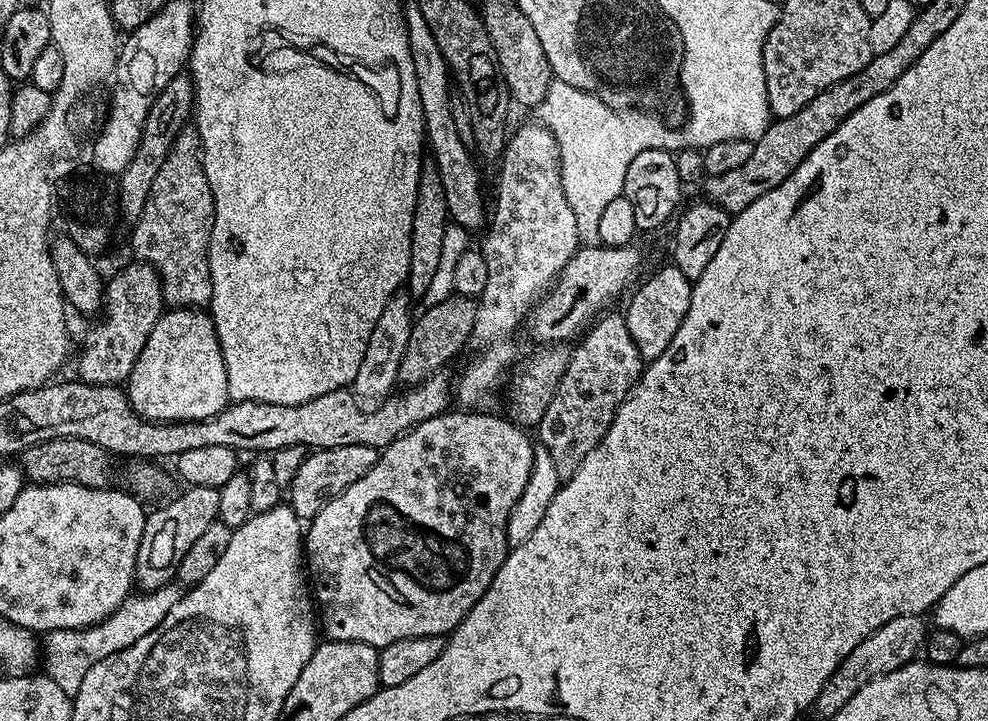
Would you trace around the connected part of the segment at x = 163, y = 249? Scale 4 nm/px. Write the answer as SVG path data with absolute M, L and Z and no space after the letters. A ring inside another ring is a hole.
M185 126L178 134L174 146L170 146L170 154L166 154L166 162L162 162L162 170L158 170L150 186L150 198L146 198L146 206L142 206L142 214L131 225L132 252L136 255L133 257L156 270L160 276L164 303L169 309L199 308L204 310L211 305L212 279L210 278L208 247L210 246L210 230L213 226L214 198L210 190L210 182L206 182L204 157L200 155L200 135L195 127Z

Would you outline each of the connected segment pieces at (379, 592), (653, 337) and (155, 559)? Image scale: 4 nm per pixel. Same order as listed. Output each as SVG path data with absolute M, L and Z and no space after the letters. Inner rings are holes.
M449 410L414 426L383 449L377 455L374 466L370 466L370 470L366 470L358 482L322 506L320 513L312 517L302 540L302 548L306 553L306 572L310 577L310 588L318 609L318 624L327 639L362 642L379 650L402 638L447 637L463 622L478 598L486 594L490 582L494 582L494 574L498 574L502 562L508 557L510 549L506 538L506 522L510 518L510 510L514 510L514 502L518 502L519 495L526 488L534 462L534 444L528 441L529 433L511 419L503 420L500 416L492 415L496 414L484 410Z
M675 266L667 267L658 269L644 285L641 283L631 293L633 296L628 312L623 313L630 338L634 338L634 346L638 346L638 354L645 362L656 360L666 346L673 344L674 334L678 334L678 326L682 326L682 318L686 318L686 310L690 310L693 281L688 280L686 274Z
M188 486L183 490L185 492L181 496L174 497L169 504L162 505L157 512L149 511L147 513L142 530L142 542L138 546L135 579L135 583L139 587L141 584L140 588L145 593L155 592L174 580L186 550L190 550L190 546L194 546L194 541L202 535L206 526L214 523L220 515L219 488Z

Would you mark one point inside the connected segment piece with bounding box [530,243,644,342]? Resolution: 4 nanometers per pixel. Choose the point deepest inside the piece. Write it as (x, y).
(596, 276)

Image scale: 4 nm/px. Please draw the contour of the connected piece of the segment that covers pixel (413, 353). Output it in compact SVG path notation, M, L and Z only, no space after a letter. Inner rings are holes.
M453 294L444 302L430 305L413 319L410 330L410 346L402 354L399 383L404 386L415 386L423 380L429 380L435 372L447 369L448 363L469 343L474 330L477 301L470 297Z

